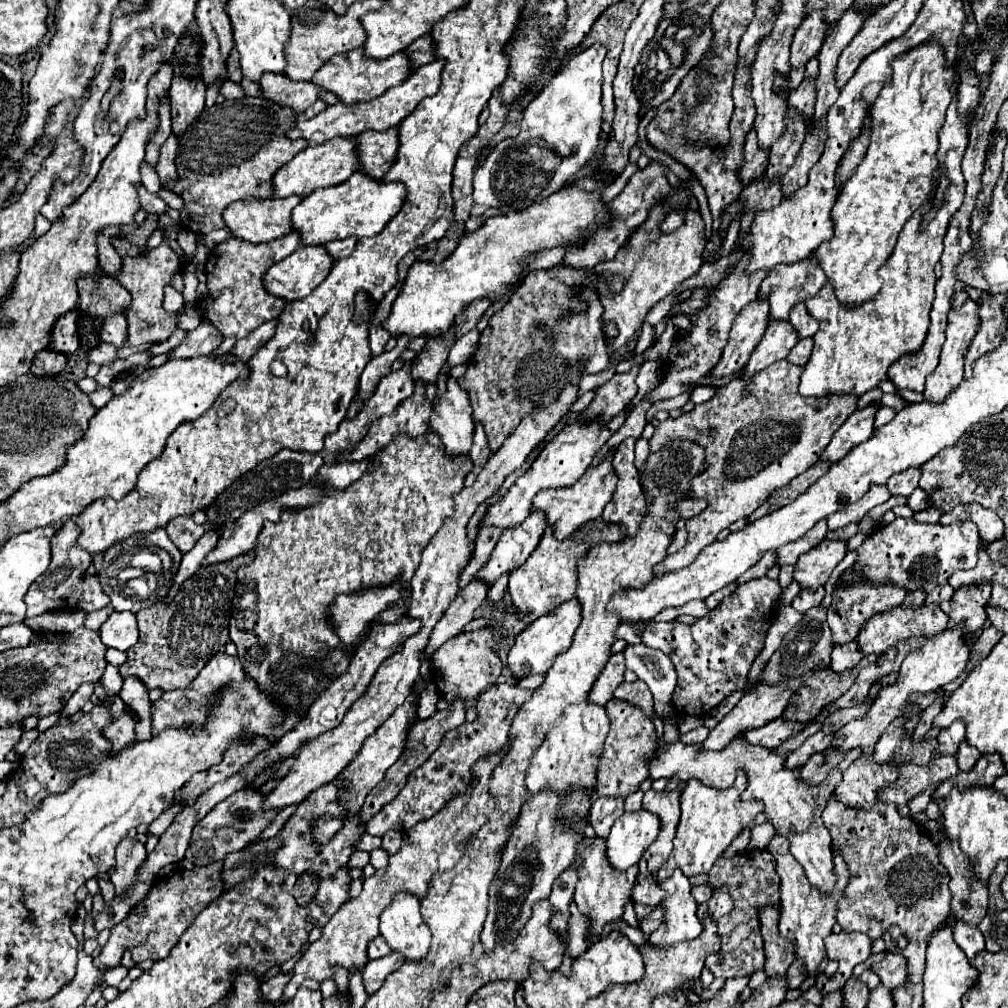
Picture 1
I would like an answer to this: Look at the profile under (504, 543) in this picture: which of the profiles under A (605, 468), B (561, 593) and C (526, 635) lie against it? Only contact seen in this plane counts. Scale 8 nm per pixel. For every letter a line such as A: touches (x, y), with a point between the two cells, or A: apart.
A: touches (542, 514)
B: touches (529, 554)
C: apart

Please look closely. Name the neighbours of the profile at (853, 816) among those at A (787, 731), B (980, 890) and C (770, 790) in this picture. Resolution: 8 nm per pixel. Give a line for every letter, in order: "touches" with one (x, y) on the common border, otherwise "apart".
A: apart
B: touches (948, 874)
C: touches (825, 824)

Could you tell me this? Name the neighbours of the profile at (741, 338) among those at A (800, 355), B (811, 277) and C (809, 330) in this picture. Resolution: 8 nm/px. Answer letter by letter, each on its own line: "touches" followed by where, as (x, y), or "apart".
A: apart
B: touches (768, 306)
C: apart

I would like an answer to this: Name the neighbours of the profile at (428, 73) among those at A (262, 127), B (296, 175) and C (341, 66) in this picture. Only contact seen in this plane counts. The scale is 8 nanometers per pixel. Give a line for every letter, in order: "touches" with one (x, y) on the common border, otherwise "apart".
A: touches (297, 138)
B: touches (333, 138)
C: touches (377, 96)

